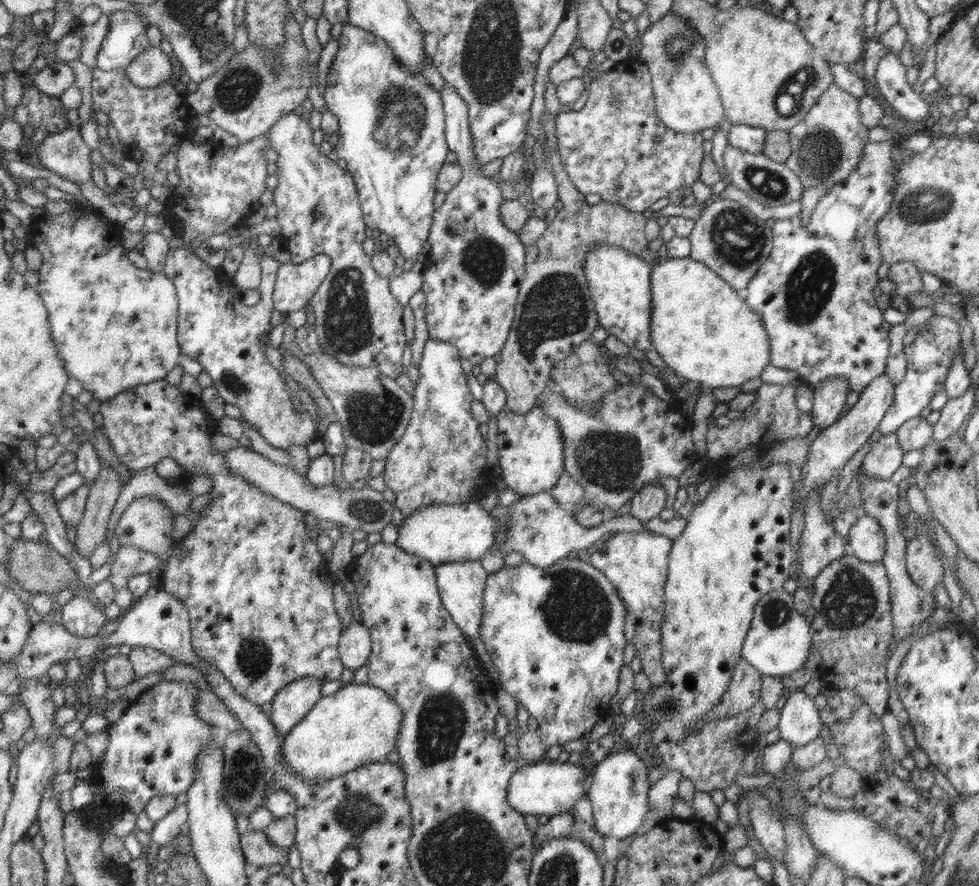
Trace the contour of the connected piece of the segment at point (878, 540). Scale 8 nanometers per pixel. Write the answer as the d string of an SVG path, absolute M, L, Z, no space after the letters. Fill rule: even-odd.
M859 515L847 535L850 554L868 563L881 562L885 554L886 537L876 518Z

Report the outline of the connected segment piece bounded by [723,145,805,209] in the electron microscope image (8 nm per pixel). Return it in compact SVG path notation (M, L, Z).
M728 145L723 154L724 166L729 175L731 184L746 192L748 198L757 200L770 208L776 208L783 204L800 200L804 185L785 163L778 163L764 158L762 154L744 152Z

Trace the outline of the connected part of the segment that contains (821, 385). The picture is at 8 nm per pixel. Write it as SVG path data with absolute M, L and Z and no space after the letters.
M831 376L813 386L813 426L824 429L828 428L838 416L841 416L842 409L846 406L846 397L849 384L843 376Z

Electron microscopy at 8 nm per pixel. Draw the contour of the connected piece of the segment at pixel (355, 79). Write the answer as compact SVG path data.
M345 22L337 40L339 48L326 76L326 91L323 92L327 109L338 118L340 125L334 150L340 159L346 161L355 180L366 226L392 236L400 256L405 260L415 260L428 240L436 210L433 202L438 192L437 174L450 151L445 138L442 96L431 88L422 74L410 72L394 56L387 42L371 32Z

